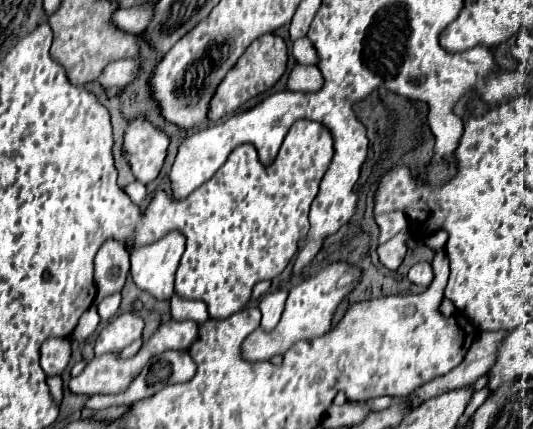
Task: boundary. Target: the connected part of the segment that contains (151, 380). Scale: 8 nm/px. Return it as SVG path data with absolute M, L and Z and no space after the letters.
M187 350L163 352L141 370L141 374L131 382L131 386L125 392L115 396L91 396L85 402L85 408L99 412L109 406L131 406L139 400L157 394L161 388L169 384L189 382L195 376L195 370L197 364L191 360Z

